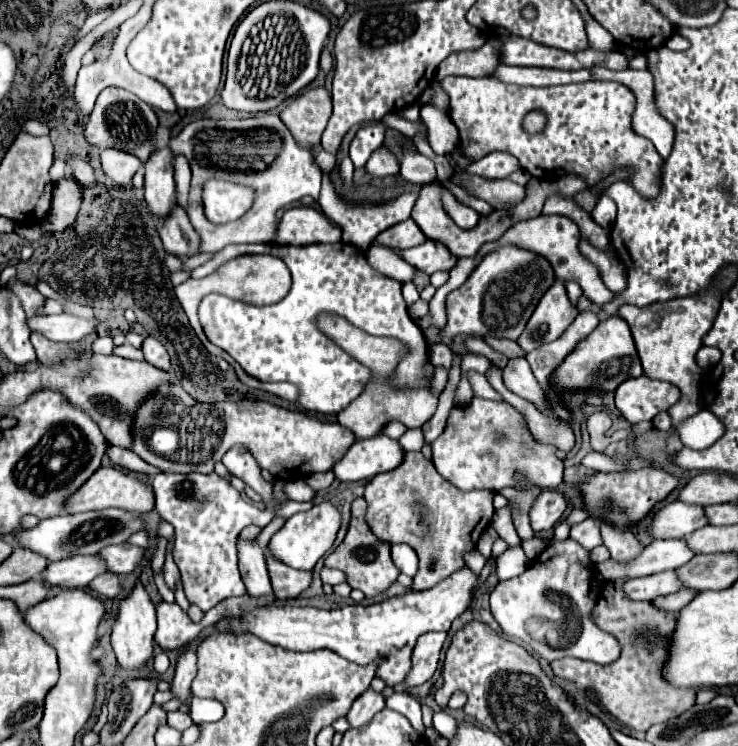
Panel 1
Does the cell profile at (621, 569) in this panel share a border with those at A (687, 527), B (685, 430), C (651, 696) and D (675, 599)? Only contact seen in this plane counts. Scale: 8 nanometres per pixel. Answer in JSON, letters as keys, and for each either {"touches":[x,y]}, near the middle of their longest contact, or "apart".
{"A":{"touches":[669,538]},"B":"apart","C":{"touches":[614,580]},"D":"apart"}

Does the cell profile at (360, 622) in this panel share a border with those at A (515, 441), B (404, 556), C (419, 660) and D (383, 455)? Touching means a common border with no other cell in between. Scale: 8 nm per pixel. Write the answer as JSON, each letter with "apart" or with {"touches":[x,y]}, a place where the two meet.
{"A":"apart","B":"apart","C":{"touches":[413,652]},"D":"apart"}

